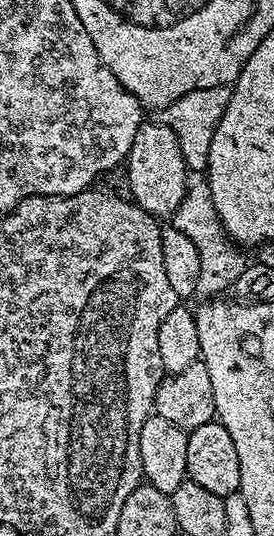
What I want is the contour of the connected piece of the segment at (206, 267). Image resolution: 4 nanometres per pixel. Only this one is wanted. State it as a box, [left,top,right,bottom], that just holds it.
[170,182,247,299]

